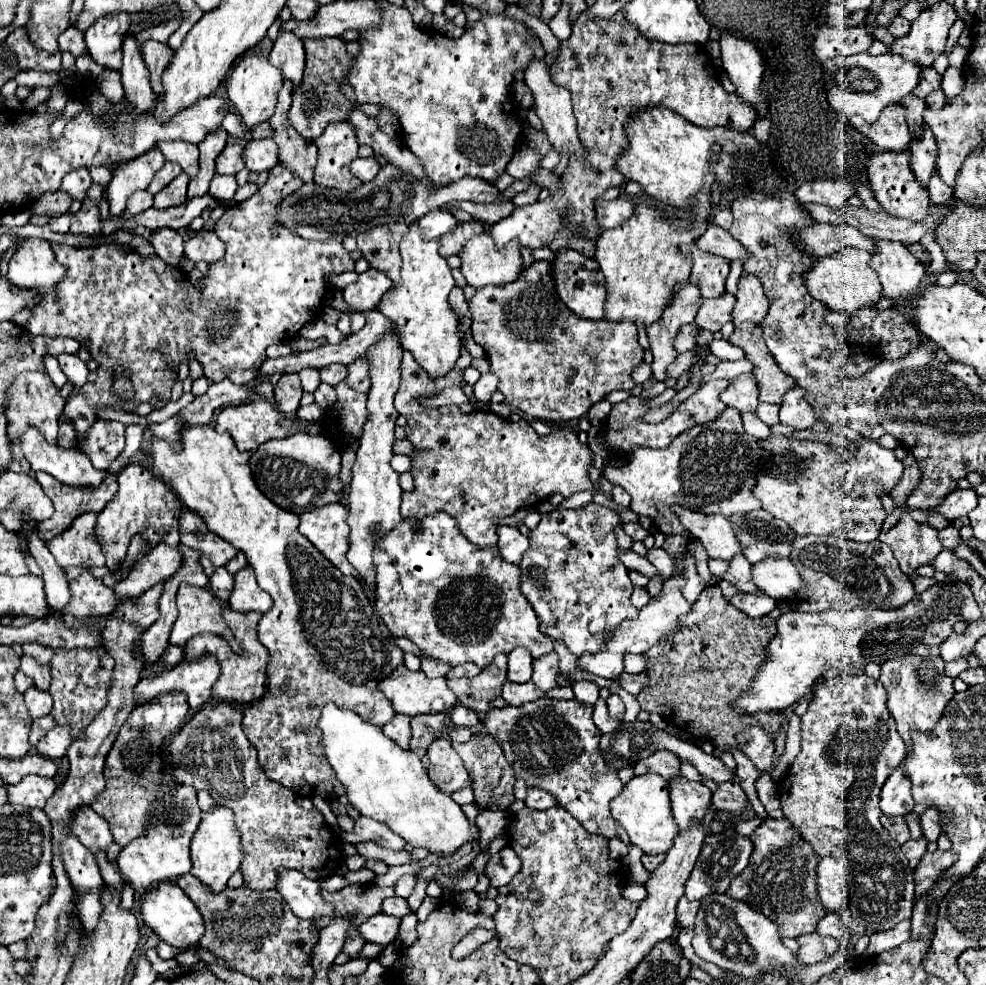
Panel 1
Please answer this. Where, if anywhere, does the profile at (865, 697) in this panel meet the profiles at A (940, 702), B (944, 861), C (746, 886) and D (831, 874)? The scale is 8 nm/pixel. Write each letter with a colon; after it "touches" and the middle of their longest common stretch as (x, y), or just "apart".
A: touches (891, 715)
B: touches (914, 884)
C: touches (802, 836)
D: touches (829, 856)

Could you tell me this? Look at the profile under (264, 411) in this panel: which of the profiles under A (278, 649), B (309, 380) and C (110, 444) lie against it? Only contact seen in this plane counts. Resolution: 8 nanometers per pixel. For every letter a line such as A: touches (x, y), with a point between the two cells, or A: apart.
A: touches (233, 441)
B: apart
C: apart

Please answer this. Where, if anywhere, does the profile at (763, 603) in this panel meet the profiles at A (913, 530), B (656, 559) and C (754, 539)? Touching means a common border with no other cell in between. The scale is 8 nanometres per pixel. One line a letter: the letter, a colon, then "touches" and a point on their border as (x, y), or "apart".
A: apart
B: apart
C: apart

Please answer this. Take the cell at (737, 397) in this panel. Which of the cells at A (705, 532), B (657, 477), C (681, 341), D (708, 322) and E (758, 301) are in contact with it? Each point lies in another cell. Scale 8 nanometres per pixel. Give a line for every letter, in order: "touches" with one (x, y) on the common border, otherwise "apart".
A: apart
B: touches (734, 408)
C: apart
D: apart
E: apart

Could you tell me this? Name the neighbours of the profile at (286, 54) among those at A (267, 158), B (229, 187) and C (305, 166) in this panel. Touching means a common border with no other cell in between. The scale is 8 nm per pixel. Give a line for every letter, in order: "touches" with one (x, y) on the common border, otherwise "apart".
A: apart
B: apart
C: touches (290, 85)

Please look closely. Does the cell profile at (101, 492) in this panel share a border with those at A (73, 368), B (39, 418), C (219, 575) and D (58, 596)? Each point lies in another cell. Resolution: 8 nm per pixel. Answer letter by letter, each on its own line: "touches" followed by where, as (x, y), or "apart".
A: apart
B: apart
C: apart
D: touches (39, 536)

